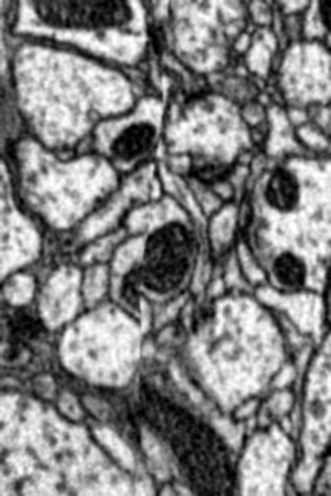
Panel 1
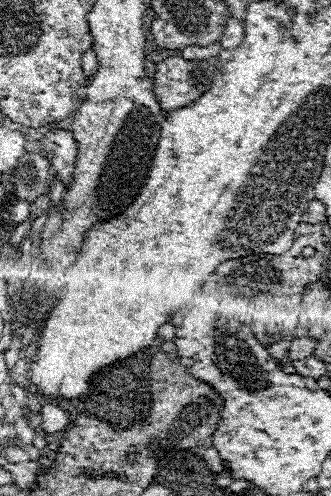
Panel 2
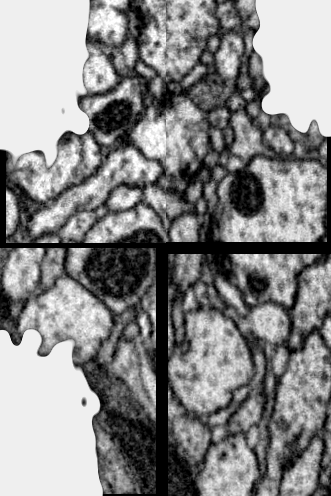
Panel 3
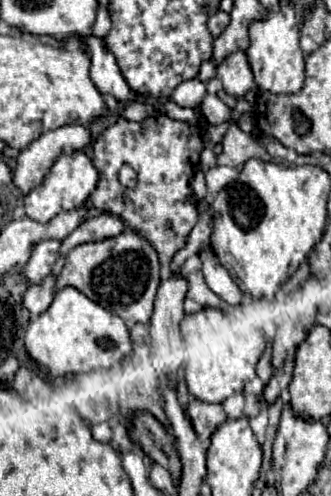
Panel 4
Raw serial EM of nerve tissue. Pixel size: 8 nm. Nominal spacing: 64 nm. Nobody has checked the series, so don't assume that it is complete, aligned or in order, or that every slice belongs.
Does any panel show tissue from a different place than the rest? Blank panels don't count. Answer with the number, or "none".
2

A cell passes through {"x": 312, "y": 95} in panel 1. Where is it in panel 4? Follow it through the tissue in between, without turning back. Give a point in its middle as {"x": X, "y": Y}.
{"x": 275, "y": 55}

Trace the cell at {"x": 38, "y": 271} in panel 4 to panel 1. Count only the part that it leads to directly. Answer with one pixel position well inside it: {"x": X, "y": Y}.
{"x": 59, "y": 302}

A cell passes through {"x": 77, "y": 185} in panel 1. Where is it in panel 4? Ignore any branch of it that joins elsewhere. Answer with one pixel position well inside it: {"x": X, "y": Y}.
{"x": 73, "y": 178}

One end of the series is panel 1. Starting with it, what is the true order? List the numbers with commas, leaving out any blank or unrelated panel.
1, 3, 4

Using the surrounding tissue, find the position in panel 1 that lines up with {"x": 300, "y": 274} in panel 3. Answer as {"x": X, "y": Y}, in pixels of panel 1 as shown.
{"x": 330, "y": 257}

